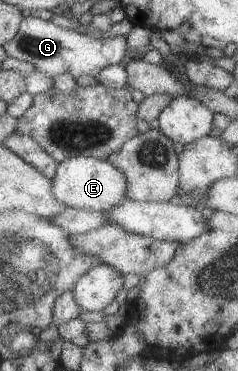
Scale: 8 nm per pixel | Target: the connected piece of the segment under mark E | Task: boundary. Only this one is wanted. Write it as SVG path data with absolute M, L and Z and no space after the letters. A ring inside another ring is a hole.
M75 156L57 164L57 171L52 178L51 193L57 201L65 203L67 208L87 209L87 211L104 212L119 205L127 198L127 179L125 175L109 165L106 160L93 159L88 156Z

